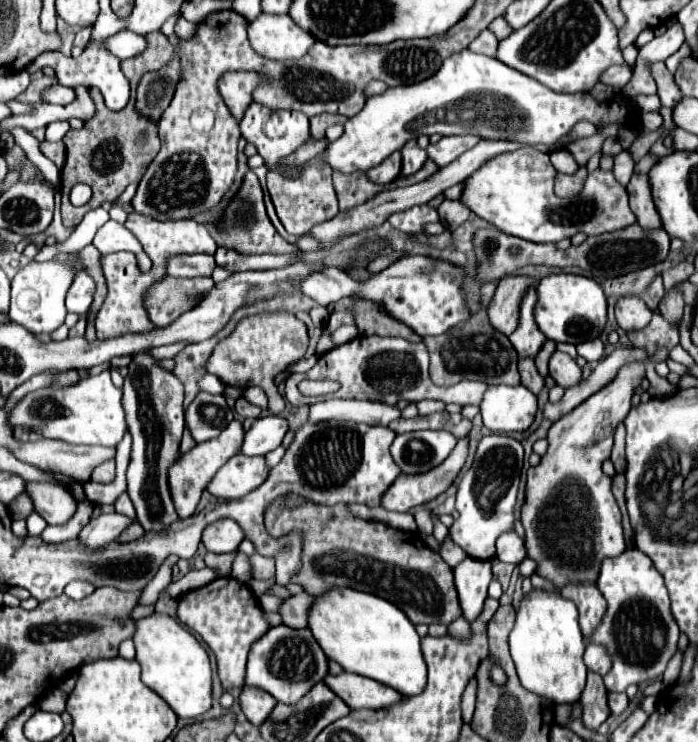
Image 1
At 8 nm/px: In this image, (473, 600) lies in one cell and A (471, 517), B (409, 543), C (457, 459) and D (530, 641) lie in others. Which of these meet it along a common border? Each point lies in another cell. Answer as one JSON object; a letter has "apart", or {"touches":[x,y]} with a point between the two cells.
{"A":{"touches":[479,559]},"B":{"touches":[457,593]},"C":"apart","D":"apart"}

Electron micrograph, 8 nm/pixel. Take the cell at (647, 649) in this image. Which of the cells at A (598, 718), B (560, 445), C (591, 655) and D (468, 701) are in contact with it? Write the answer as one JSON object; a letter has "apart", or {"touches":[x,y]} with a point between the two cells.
{"A":{"touches":[604,684]},"B":{"touches":[606,558]},"C":{"touches":[606,653]},"D":"apart"}

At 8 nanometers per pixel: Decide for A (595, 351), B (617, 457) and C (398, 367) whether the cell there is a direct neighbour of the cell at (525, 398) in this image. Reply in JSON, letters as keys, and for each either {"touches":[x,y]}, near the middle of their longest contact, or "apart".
{"A":"apart","B":"apart","C":{"touches":[482,394]}}

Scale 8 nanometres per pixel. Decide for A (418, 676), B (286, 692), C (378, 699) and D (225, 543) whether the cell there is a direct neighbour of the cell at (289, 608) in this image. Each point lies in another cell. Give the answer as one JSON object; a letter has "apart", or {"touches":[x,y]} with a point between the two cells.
{"A":{"touches":[310,611]},"B":{"touches":[294,627]},"C":"apart","D":"apart"}

